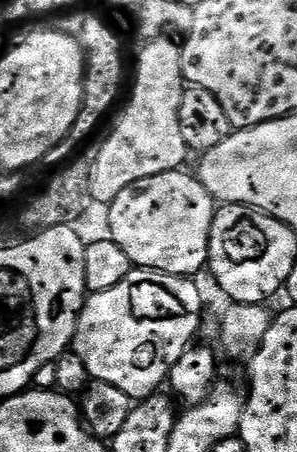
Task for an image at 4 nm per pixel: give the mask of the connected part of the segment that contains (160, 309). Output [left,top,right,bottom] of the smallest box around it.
[74,267,204,402]

